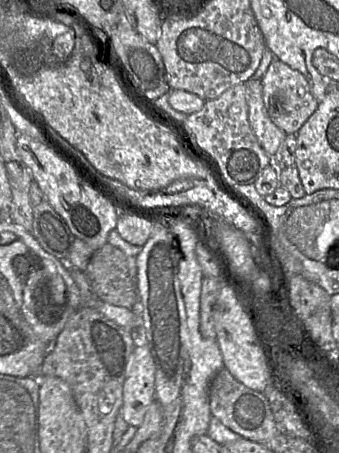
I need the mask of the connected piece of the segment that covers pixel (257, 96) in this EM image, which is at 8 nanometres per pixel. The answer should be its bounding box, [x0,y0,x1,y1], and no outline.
[246,79,287,162]

